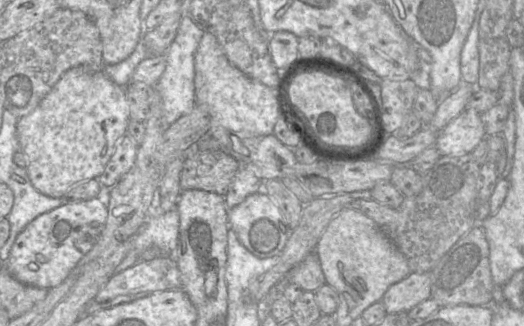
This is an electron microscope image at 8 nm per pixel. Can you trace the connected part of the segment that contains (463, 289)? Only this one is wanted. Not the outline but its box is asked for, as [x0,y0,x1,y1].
[430,223,494,307]

